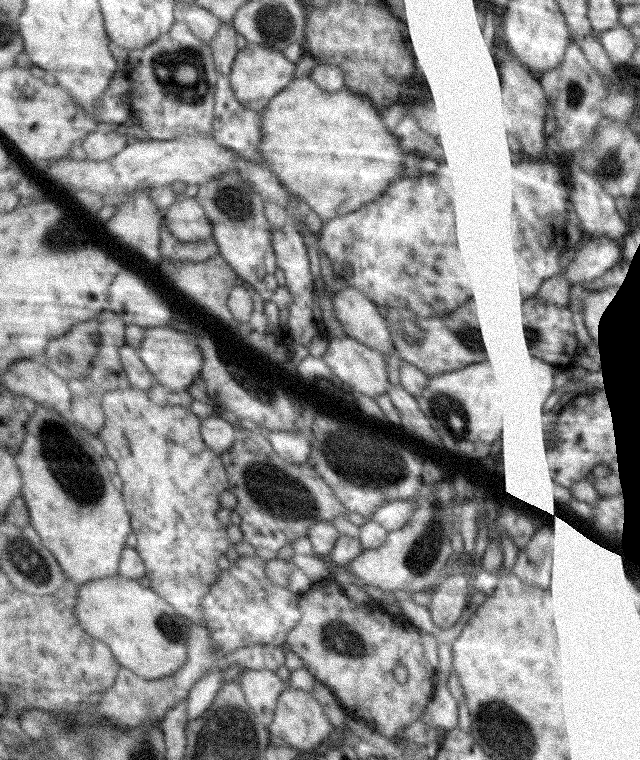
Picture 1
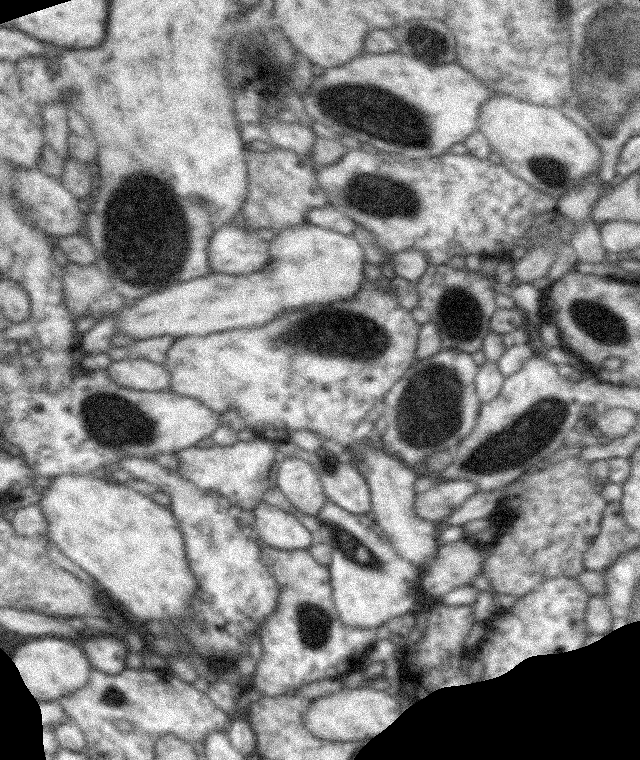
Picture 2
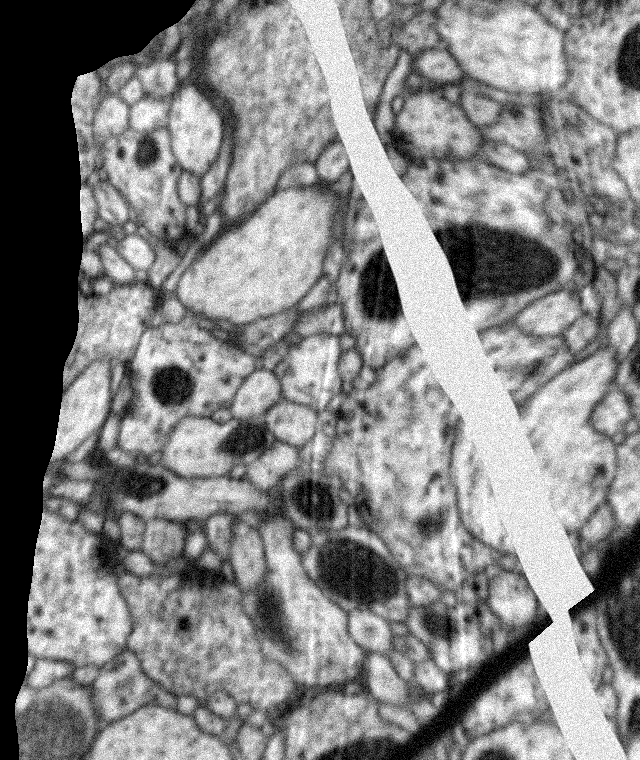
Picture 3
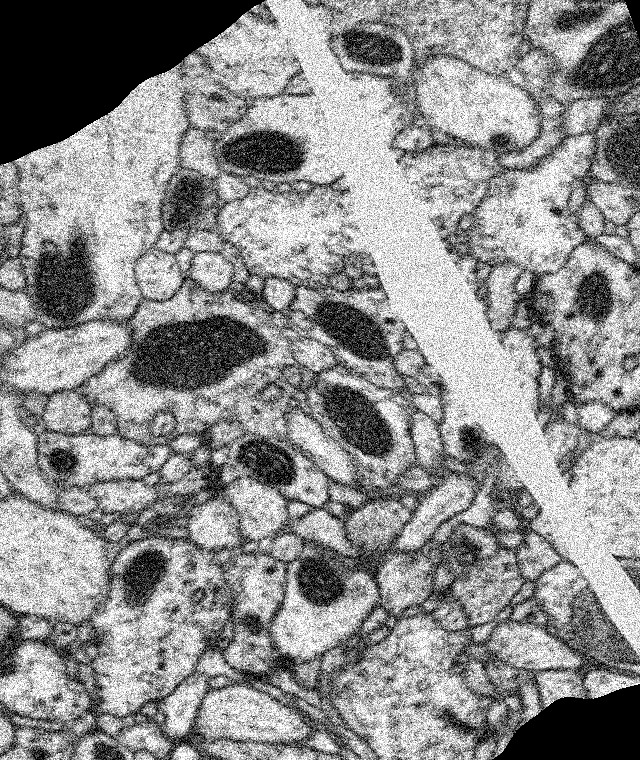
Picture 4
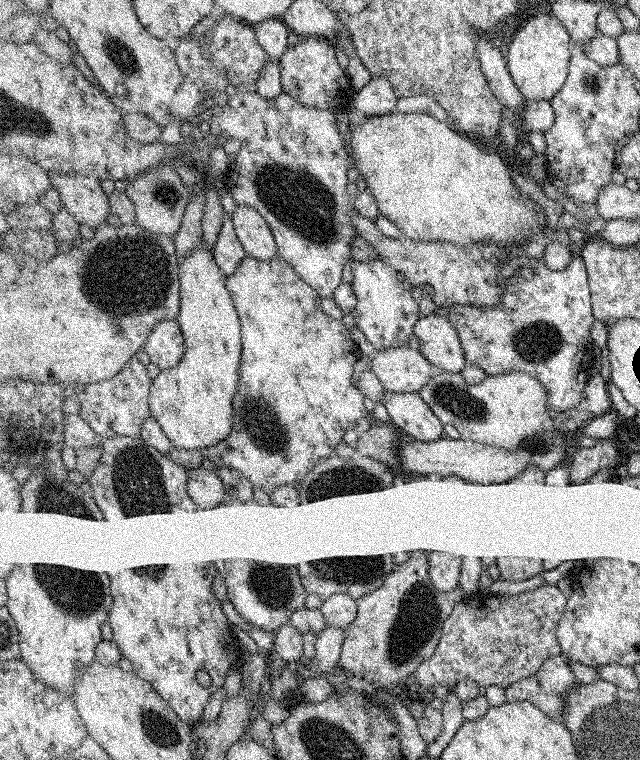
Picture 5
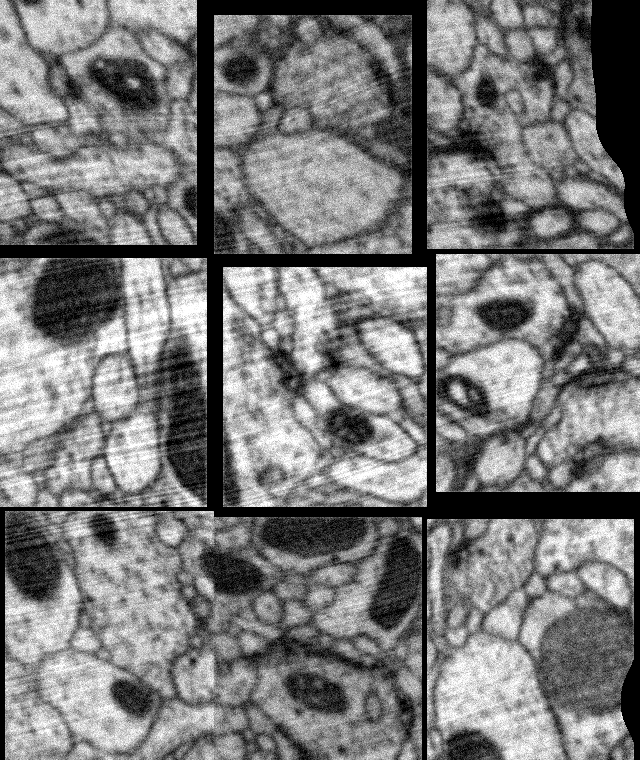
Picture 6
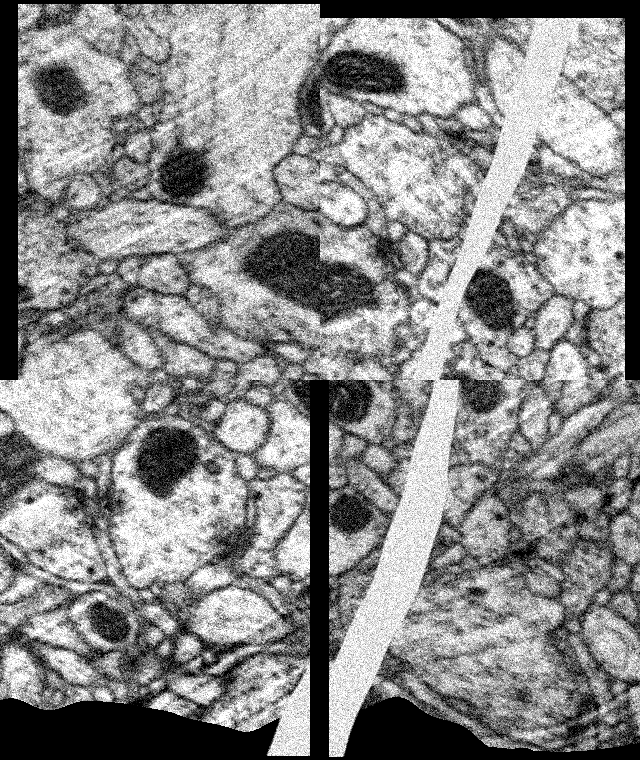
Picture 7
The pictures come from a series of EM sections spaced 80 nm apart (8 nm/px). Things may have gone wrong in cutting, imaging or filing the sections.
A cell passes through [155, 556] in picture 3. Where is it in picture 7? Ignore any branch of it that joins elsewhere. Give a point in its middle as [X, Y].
[485, 532]

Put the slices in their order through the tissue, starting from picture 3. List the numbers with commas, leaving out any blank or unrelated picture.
3, 5, 2, 6, 1, 4, 7

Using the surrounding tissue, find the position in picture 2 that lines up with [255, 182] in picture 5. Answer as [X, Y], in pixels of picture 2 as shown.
[91, 392]

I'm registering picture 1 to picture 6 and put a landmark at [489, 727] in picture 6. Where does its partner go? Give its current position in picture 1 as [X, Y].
[522, 695]

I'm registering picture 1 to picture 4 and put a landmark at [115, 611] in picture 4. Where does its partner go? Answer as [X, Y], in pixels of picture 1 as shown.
[383, 200]

